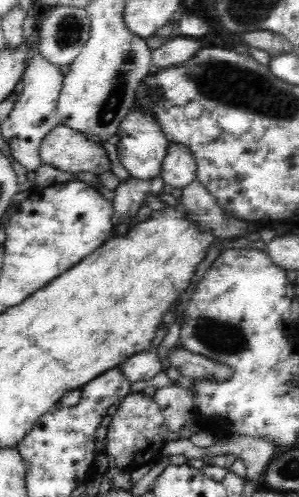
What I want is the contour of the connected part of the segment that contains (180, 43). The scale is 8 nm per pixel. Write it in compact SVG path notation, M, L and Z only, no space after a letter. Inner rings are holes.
M179 36L179 38L165 42L160 48L152 50L152 61L155 68L165 68L165 66L179 64L187 58L192 58L193 54L196 54L197 50L201 50L201 48L203 48L201 40Z

